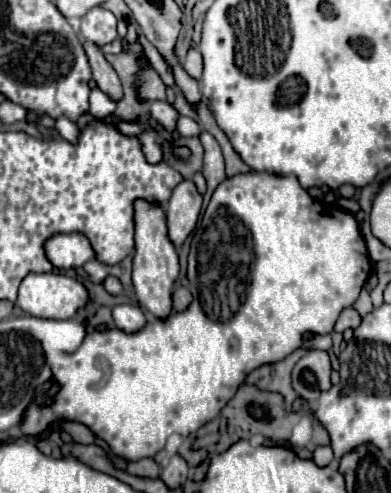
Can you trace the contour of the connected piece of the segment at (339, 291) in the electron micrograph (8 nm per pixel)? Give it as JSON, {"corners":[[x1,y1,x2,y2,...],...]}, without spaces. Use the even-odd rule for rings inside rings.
{"corners":[[247,172,247,174,237,174,233,178,227,178,215,188,215,192,205,208,205,214,203,214,201,222,197,224,193,238,191,238,191,250,189,250,189,258,187,258,187,280,189,280,189,290,193,294,193,300,191,300,189,308,183,312,173,312,167,318,157,318,155,322,145,324,139,332,133,332,133,334,127,334,119,328,105,330,105,332,91,332,83,338,81,346,73,354,59,354,51,366,53,376,37,388,31,404,23,412,19,430,23,436,41,436,57,420,59,422,79,422,79,424,85,424,97,438,107,442,109,452,113,456,119,456,125,462,135,462,145,456,153,458,161,448,165,448,165,442,171,434,179,432,181,436,189,436,189,434,197,432,203,424,207,424,209,420,219,416,221,408,233,398,233,394,237,392,241,382,245,382,249,372,253,372,255,368,259,368,263,364,273,364,273,362,287,358,293,350,297,350,303,344,305,334,329,334,333,330,333,324,339,318,341,310,353,306,353,302,357,300,369,274,371,274,369,252,367,252,363,236,359,236,359,224,351,212,345,212,335,204,323,204,323,202,313,200,307,194,307,190,301,188,299,180,293,174,279,176,279,174,271,174,271,172],[51,386,59,386,59,390,53,394,51,404,43,404,47,400,47,392,51,390]]}

